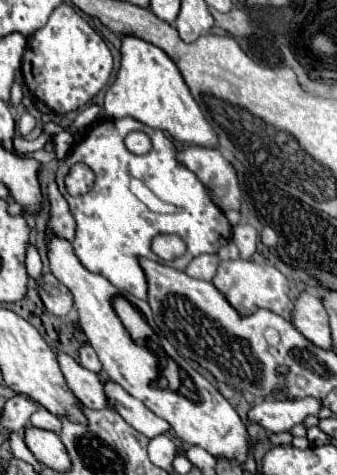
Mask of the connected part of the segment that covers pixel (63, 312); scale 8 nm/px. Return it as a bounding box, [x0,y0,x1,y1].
[38,274,72,318]

